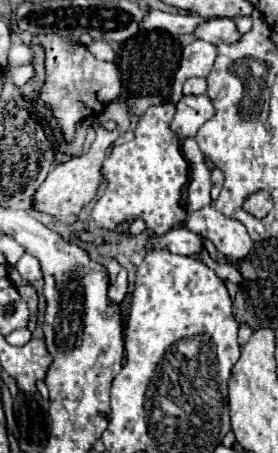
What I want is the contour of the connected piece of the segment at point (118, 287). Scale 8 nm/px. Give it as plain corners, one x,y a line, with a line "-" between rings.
122,267
120,273
118,273
118,279
112,283
112,287
110,287
110,291
108,291
110,301
120,303
120,301
124,299
124,295
126,295
126,287
128,287
128,271

